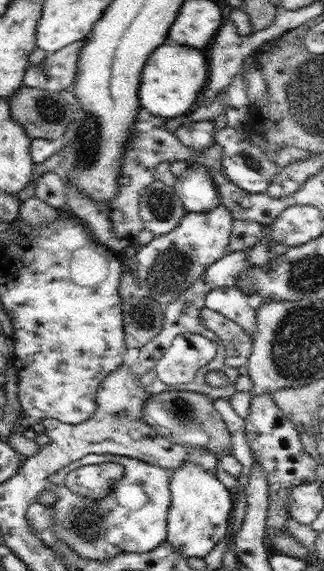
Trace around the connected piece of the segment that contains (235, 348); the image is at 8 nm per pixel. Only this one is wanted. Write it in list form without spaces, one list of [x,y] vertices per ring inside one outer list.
[[[206,306],[200,309],[200,321],[222,340],[227,365],[236,368],[246,365],[252,352],[253,337],[242,326]]]

